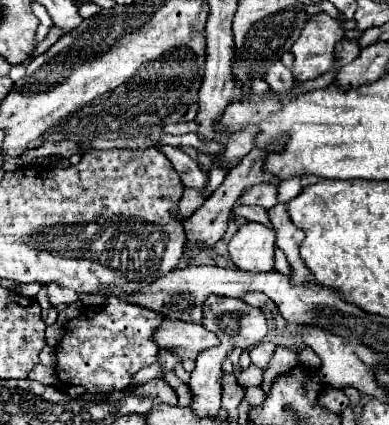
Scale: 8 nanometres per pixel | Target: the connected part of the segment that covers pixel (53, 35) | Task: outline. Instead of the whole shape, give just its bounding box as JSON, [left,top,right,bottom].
[32,26,63,57]

